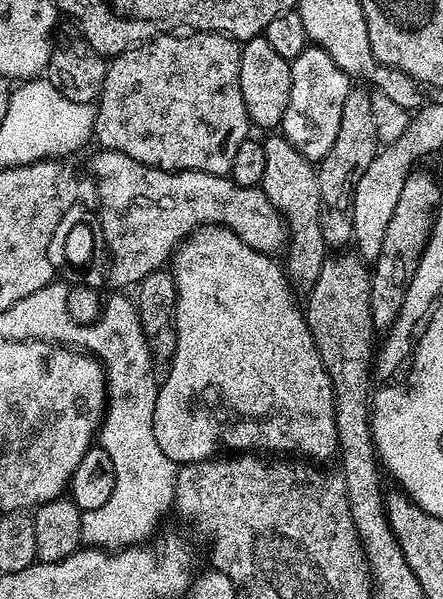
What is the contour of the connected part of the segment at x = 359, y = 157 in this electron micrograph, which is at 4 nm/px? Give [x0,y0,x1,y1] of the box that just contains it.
[316,86,379,250]

